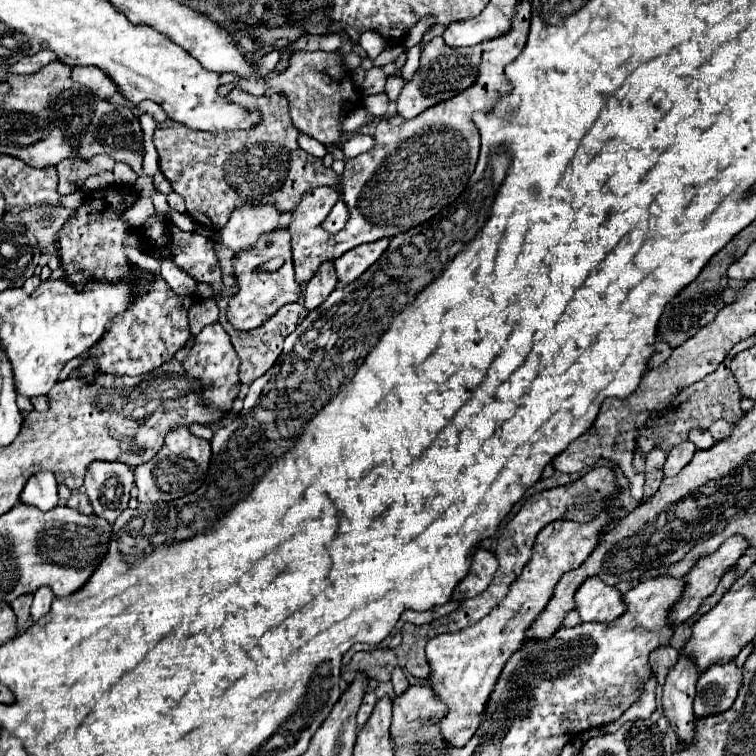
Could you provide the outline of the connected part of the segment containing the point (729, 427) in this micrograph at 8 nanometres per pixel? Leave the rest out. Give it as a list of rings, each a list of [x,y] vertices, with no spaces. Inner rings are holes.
[[[717,421],[717,423],[713,423],[713,427],[709,429],[711,431],[711,435],[717,439],[717,441],[721,441],[721,439],[727,439],[729,435],[731,435],[731,431],[733,431],[733,423],[729,423],[729,421]]]

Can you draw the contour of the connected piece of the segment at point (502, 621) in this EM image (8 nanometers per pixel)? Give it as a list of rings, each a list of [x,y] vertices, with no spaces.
[[[603,509],[599,517],[589,523],[573,523],[573,521],[555,521],[549,523],[535,541],[533,557],[517,577],[517,581],[509,587],[507,597],[481,621],[471,627],[461,629],[453,635],[437,635],[427,643],[427,661],[431,665],[431,689],[437,697],[447,703],[449,715],[441,721],[441,731],[453,747],[463,747],[479,729],[487,701],[493,693],[493,687],[509,661],[509,657],[523,645],[525,635],[533,619],[545,609],[549,603],[557,581],[571,569],[577,569],[589,553],[597,547],[601,529],[607,525],[611,509]]]

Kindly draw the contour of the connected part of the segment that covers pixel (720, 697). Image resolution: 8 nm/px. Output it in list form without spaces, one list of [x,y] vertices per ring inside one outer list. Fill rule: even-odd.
[[[729,661],[725,665],[709,667],[709,671],[703,671],[697,683],[697,695],[695,695],[695,715],[707,717],[711,713],[727,711],[741,687],[743,667],[737,667],[735,661]]]

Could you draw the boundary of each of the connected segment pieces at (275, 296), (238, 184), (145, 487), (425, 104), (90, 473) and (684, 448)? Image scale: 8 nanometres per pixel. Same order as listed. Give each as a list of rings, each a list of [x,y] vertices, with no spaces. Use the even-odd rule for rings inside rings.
[[[277,227],[269,233],[263,233],[253,247],[237,251],[233,257],[233,267],[235,267],[235,279],[239,283],[239,291],[229,301],[227,319],[239,331],[253,331],[261,327],[283,305],[295,303],[303,293],[301,285],[295,281],[293,259],[291,259],[291,235],[287,227]],[[273,257],[281,257],[283,265],[275,271],[263,271],[263,265],[269,263]]]
[[[233,89],[229,95],[229,101],[235,101],[243,107],[257,109],[261,111],[261,123],[253,131],[229,131],[221,135],[211,135],[205,131],[189,131],[189,127],[175,123],[171,119],[163,121],[157,125],[153,141],[159,153],[159,169],[165,173],[165,177],[171,181],[173,191],[179,193],[185,203],[187,203],[187,213],[189,217],[205,225],[207,229],[221,229],[229,221],[229,215],[233,213],[235,207],[239,205],[275,205],[279,211],[293,211],[303,195],[313,189],[313,187],[339,187],[339,175],[335,175],[333,169],[323,167],[319,157],[313,157],[305,153],[297,145],[297,127],[291,121],[289,115],[289,103],[285,95],[263,95],[263,97],[253,97],[247,91]]]
[[[173,427],[165,435],[163,449],[147,463],[135,469],[135,485],[139,487],[139,501],[141,503],[159,503],[159,501],[173,501],[193,493],[207,475],[211,459],[211,445],[205,439],[199,439],[189,433],[187,427]]]
[[[441,37],[431,39],[429,43],[423,45],[421,51],[421,67],[419,71],[413,75],[411,81],[405,83],[401,95],[397,97],[395,105],[397,105],[397,113],[403,119],[413,119],[419,113],[423,113],[425,109],[451,99],[455,95],[459,95],[461,91],[469,89],[479,75],[479,63],[481,63],[481,45],[477,49],[453,49],[453,47],[445,47]]]
[[[95,461],[85,475],[85,493],[93,511],[101,515],[105,509],[125,511],[131,499],[133,471],[125,463]]]
[[[689,441],[673,447],[673,449],[669,451],[667,461],[665,461],[665,469],[663,469],[663,471],[665,471],[665,477],[677,475],[685,465],[689,465],[689,461],[691,461],[693,455],[695,455],[695,451],[697,451],[697,447],[693,447],[693,443],[689,443]]]

